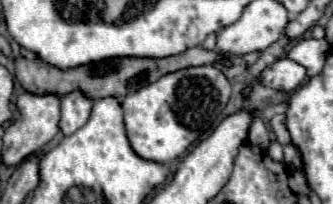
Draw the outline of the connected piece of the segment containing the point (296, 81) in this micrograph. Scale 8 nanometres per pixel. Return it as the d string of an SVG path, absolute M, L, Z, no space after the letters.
M284 58L284 60L276 60L272 66L268 66L264 72L262 72L262 82L268 86L268 88L274 88L274 90L282 90L286 94L298 90L304 82L308 80L308 74L306 74L306 68L290 58Z

